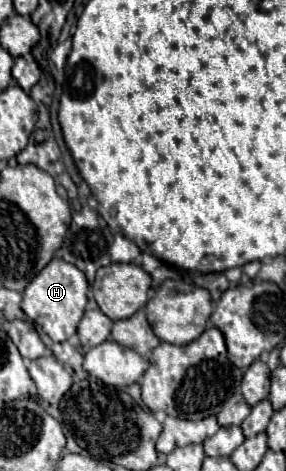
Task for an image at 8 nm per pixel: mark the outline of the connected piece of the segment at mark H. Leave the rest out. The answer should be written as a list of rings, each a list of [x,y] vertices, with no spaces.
[[[53,258],[25,288],[21,310],[35,324],[39,324],[53,342],[63,342],[77,330],[77,324],[87,304],[87,288],[89,288],[87,278],[79,268],[61,258]]]

